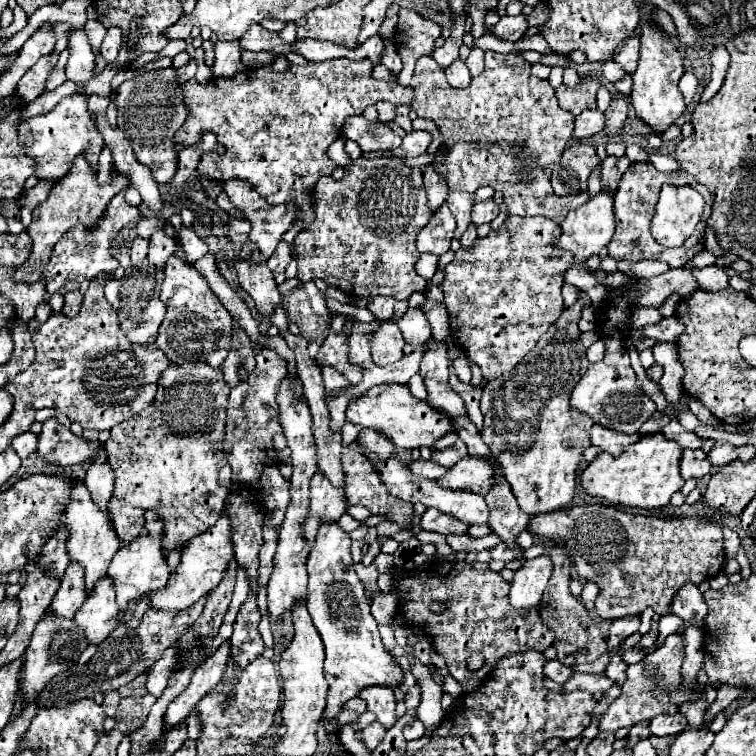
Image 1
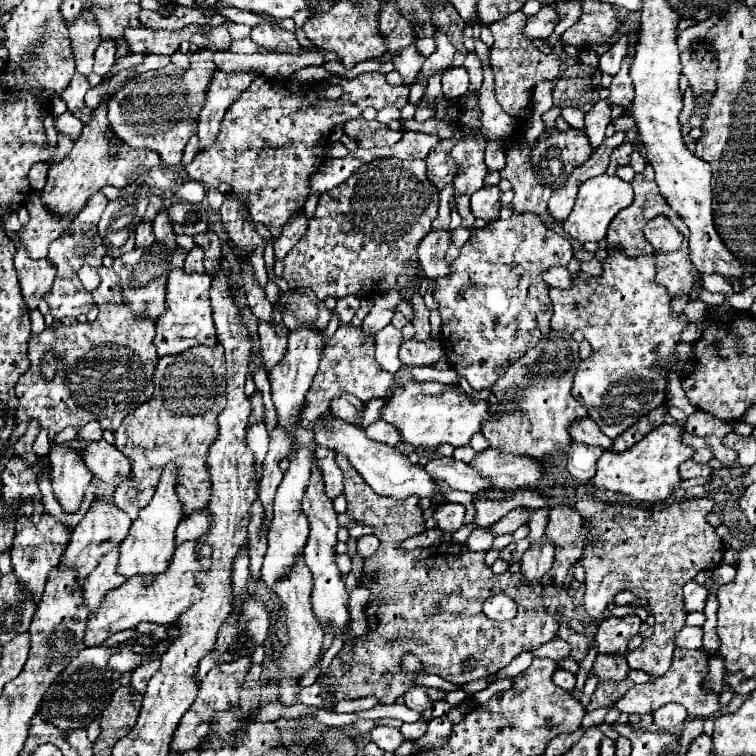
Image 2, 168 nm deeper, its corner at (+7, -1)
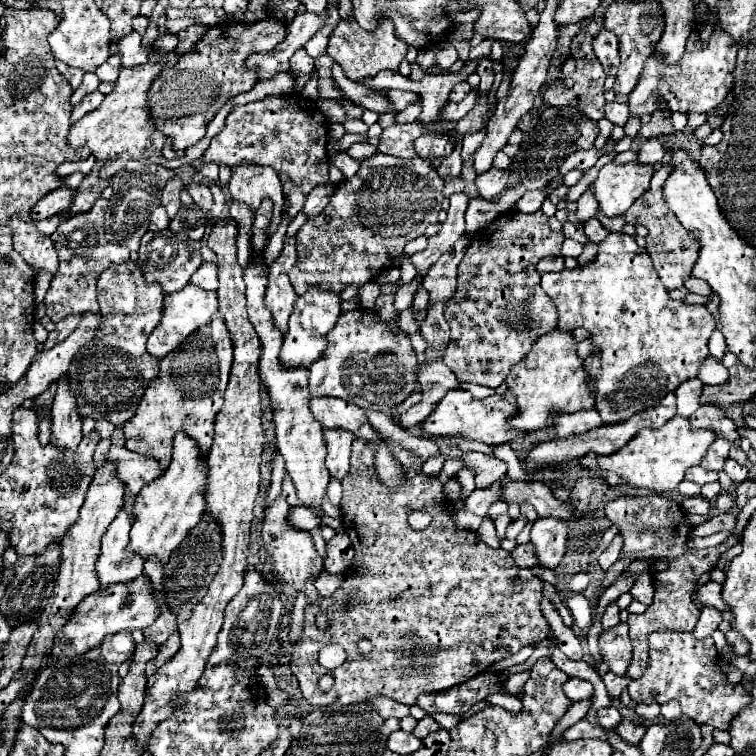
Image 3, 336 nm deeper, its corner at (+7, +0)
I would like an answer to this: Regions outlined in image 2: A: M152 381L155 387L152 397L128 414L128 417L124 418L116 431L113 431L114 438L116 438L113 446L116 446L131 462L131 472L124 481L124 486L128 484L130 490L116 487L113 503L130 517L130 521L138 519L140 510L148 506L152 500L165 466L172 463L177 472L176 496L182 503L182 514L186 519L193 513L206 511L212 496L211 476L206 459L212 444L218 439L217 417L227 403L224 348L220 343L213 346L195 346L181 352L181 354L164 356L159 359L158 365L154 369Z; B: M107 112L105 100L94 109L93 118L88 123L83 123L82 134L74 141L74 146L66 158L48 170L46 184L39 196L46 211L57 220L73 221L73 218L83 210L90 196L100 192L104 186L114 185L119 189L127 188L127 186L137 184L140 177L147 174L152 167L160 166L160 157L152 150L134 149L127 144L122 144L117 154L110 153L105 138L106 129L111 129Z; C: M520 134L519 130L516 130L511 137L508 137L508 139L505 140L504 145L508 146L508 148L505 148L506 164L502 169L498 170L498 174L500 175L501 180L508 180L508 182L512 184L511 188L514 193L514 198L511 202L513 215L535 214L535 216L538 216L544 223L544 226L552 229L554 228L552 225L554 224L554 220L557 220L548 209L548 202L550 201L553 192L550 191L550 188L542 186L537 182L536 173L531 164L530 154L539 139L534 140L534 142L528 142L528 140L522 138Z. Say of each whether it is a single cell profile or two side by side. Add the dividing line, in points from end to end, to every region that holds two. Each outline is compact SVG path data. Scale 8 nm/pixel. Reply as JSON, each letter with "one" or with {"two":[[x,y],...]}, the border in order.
{"A":"one","B":"one","C":"one"}

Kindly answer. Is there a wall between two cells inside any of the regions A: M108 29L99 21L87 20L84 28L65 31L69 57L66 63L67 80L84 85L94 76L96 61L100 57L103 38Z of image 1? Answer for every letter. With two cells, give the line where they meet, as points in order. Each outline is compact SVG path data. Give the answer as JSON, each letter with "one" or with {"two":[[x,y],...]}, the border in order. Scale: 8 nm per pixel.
{"A":{"two":[[84,28],[90,45],[95,62]]}}

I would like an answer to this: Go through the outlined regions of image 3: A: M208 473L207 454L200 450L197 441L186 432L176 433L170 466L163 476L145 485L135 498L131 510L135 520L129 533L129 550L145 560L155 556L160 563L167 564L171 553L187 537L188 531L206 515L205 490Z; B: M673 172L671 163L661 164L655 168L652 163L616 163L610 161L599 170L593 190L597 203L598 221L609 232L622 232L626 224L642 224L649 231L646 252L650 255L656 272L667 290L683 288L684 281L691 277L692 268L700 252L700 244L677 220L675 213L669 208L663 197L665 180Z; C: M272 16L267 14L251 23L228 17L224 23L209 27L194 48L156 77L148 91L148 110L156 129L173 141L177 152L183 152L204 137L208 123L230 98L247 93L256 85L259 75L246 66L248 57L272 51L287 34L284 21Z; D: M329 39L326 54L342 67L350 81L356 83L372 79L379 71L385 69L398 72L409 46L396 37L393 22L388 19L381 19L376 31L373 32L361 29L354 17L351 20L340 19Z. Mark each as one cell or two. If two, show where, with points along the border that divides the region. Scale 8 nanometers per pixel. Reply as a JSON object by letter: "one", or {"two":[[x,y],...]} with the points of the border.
{"A":"one","B":{"two":[[656,169],[652,174],[648,188],[626,212],[613,216],[598,215]]},"C":"one","D":"one"}

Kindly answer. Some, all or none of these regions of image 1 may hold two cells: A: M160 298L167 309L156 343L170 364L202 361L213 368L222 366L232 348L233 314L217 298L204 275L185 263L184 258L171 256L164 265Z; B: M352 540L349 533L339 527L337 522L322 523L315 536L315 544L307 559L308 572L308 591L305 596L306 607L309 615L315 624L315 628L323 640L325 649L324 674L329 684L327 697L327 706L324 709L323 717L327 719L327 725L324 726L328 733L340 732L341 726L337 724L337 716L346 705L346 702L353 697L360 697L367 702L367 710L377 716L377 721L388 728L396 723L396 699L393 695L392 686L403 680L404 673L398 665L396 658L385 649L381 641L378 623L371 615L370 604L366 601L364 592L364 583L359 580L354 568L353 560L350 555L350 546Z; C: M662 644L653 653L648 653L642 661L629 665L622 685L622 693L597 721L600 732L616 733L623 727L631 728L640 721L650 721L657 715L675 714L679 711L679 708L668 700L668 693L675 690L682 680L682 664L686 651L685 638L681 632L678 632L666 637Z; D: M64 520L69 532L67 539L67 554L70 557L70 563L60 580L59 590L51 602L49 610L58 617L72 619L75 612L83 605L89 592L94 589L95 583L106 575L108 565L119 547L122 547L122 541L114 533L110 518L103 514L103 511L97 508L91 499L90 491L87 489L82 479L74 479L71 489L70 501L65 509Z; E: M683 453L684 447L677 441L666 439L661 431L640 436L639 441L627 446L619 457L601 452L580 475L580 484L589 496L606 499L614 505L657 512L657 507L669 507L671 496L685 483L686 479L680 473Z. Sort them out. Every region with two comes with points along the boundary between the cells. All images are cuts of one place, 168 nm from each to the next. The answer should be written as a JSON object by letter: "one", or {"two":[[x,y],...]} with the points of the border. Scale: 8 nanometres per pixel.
{"A":"one","B":{"two":[[391,687],[383,684],[373,684],[365,687],[358,696]]},"C":"one","D":{"two":[[70,562],[77,561],[82,566],[85,588],[88,592]]},"E":"one"}

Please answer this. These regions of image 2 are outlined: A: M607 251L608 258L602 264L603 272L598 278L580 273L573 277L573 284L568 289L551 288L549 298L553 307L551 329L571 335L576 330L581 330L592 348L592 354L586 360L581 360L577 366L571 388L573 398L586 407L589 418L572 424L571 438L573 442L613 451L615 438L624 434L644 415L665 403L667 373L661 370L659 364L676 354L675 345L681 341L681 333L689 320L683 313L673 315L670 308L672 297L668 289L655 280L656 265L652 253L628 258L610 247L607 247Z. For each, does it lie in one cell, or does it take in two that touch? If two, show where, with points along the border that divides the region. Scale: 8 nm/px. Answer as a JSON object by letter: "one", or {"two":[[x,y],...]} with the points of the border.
{"A":{"two":[[589,416],[600,428],[612,440]]}}

